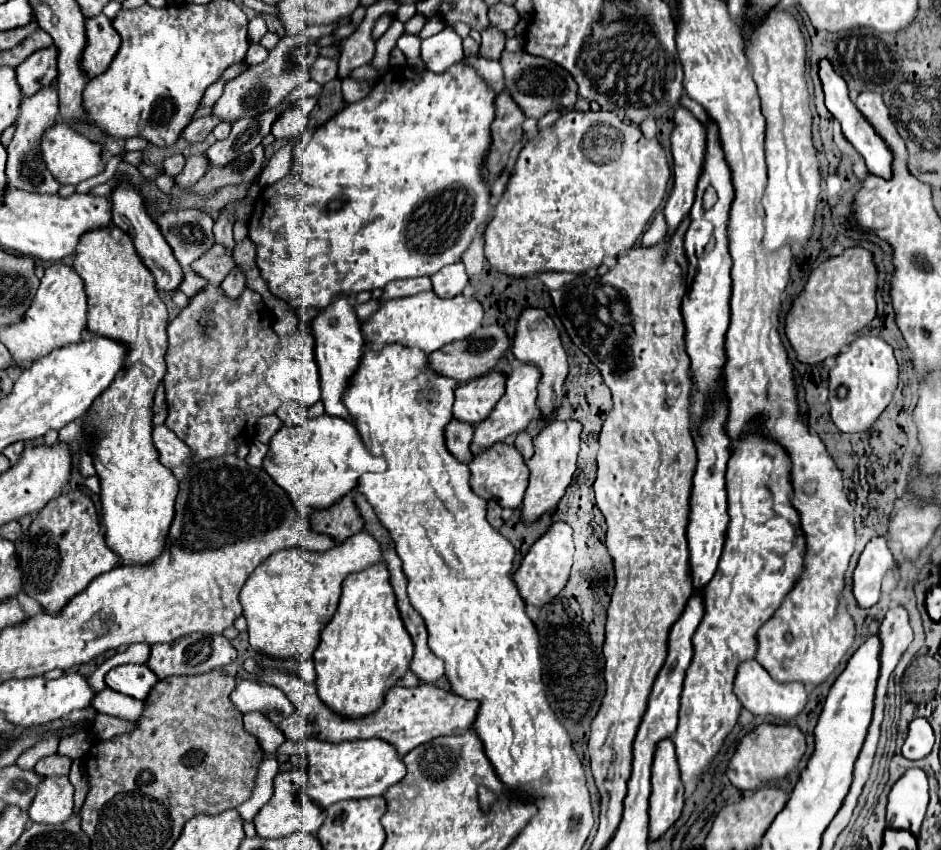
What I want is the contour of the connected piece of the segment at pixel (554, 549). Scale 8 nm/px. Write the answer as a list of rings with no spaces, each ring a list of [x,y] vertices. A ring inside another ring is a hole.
[[[553,522],[547,532],[529,548],[519,570],[513,574],[513,580],[525,602],[541,608],[549,600],[553,600],[569,580],[569,572],[573,566],[573,530],[567,522]]]

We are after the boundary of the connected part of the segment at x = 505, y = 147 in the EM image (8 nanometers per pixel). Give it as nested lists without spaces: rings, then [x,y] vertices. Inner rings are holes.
[[[507,90],[497,94],[495,108],[497,108],[495,110],[497,116],[491,124],[493,144],[487,156],[487,164],[485,164],[485,174],[489,178],[497,176],[507,166],[513,146],[523,136],[523,122],[525,122],[523,110],[515,106],[515,100],[511,98],[511,94],[507,94]]]

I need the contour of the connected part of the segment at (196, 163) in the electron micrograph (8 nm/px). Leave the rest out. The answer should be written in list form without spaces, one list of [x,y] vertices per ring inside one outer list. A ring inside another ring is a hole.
[[[201,154],[201,156],[189,156],[183,172],[175,176],[177,188],[189,188],[189,186],[193,186],[207,172],[207,168],[209,168],[209,164],[207,164],[205,154]]]

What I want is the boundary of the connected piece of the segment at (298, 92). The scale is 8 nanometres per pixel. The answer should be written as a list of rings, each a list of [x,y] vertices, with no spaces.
[[[309,80],[309,82],[303,82],[301,86],[297,86],[291,94],[289,94],[289,102],[299,102],[299,100],[303,100],[303,98],[309,98],[309,96],[315,96],[317,92],[321,90],[321,86],[317,86],[313,80]]]

